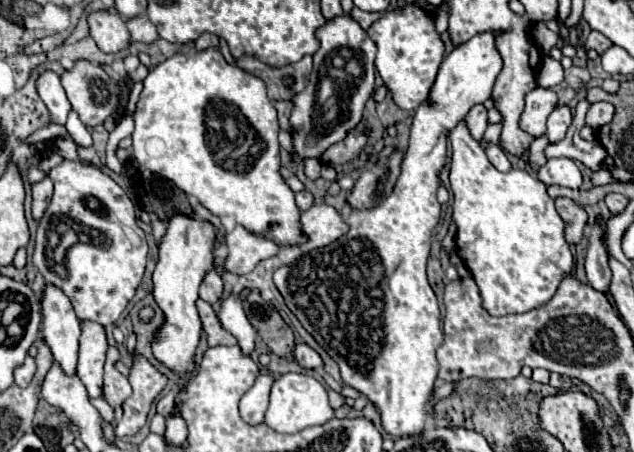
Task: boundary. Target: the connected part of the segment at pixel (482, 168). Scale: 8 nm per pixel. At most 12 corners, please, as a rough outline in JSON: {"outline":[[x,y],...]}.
{"outline":[[450,133],[456,253],[490,315],[548,303],[574,259],[544,183]]}

